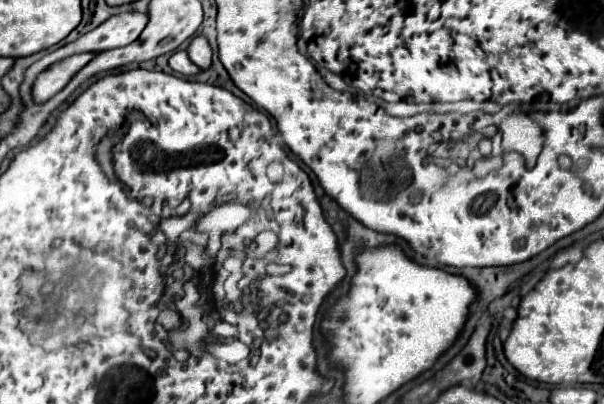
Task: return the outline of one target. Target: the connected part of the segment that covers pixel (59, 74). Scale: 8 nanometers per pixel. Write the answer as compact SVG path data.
M80 53L80 55L72 55L64 61L54 63L52 67L48 67L46 71L42 71L34 85L32 85L32 101L34 103L44 103L50 97L54 97L58 91L62 91L66 87L66 83L72 79L72 75L84 67L96 53Z

